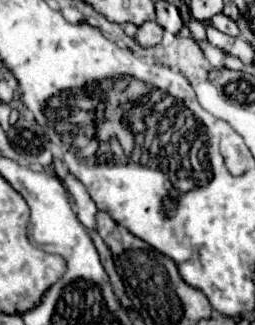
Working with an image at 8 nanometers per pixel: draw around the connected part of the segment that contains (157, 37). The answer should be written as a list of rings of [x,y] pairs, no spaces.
[[[147,22],[143,26],[139,26],[137,34],[135,34],[135,40],[141,44],[141,46],[157,46],[163,38],[163,28],[157,24],[157,22]]]

